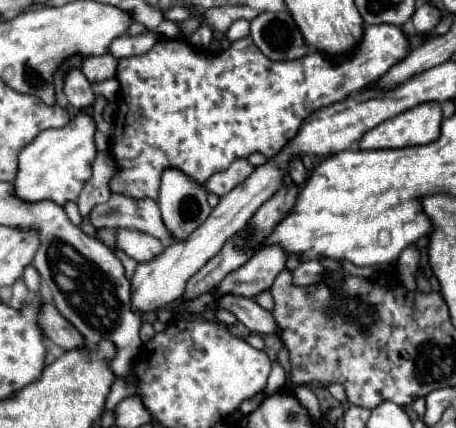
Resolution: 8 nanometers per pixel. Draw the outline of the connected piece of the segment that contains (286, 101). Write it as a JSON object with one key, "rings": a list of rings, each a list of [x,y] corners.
{"rings":[[[370,25],[362,41],[346,55],[328,59],[322,51],[312,51],[294,61],[270,61],[250,37],[234,41],[220,53],[204,53],[182,39],[158,39],[156,45],[138,57],[126,57],[118,63],[116,79],[120,83],[120,105],[114,121],[112,155],[116,173],[110,179],[110,191],[130,199],[158,199],[160,177],[166,169],[180,169],[190,179],[202,183],[212,173],[226,169],[234,159],[262,153],[274,157],[284,143],[296,135],[302,119],[312,111],[342,101],[352,93],[376,83],[394,63],[408,53],[408,39],[396,25]]]}

